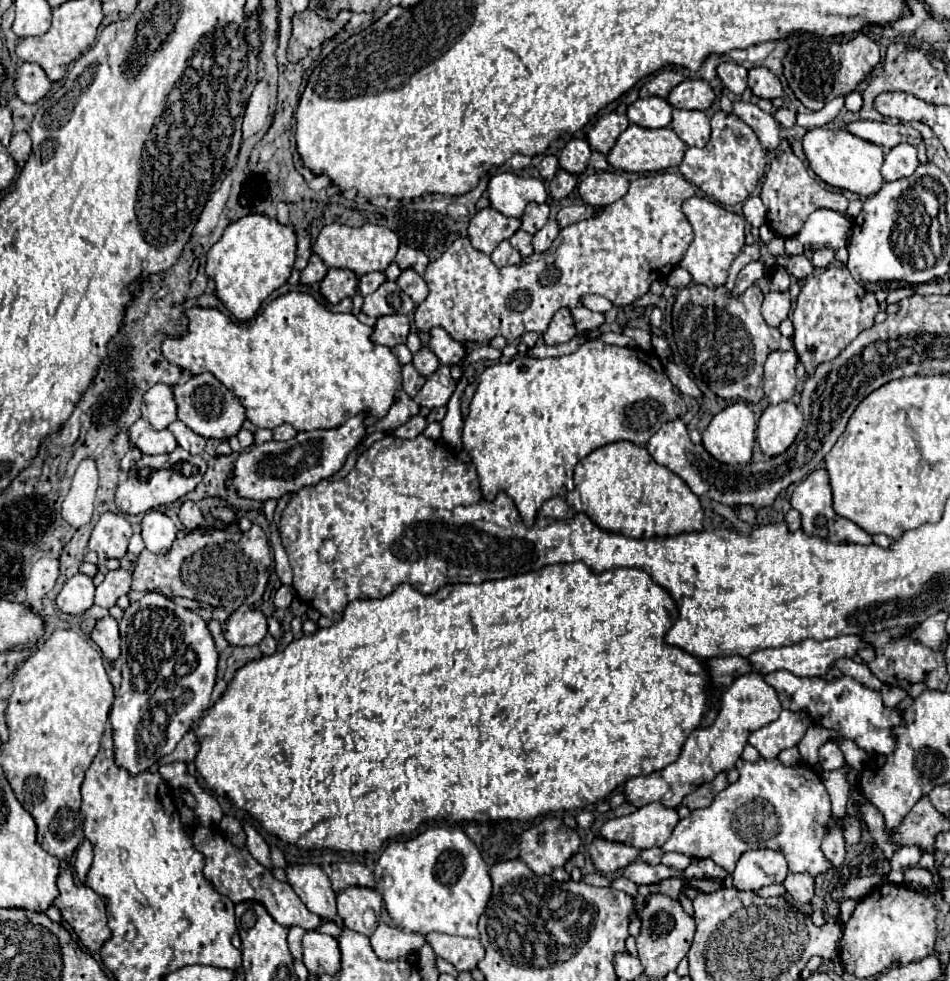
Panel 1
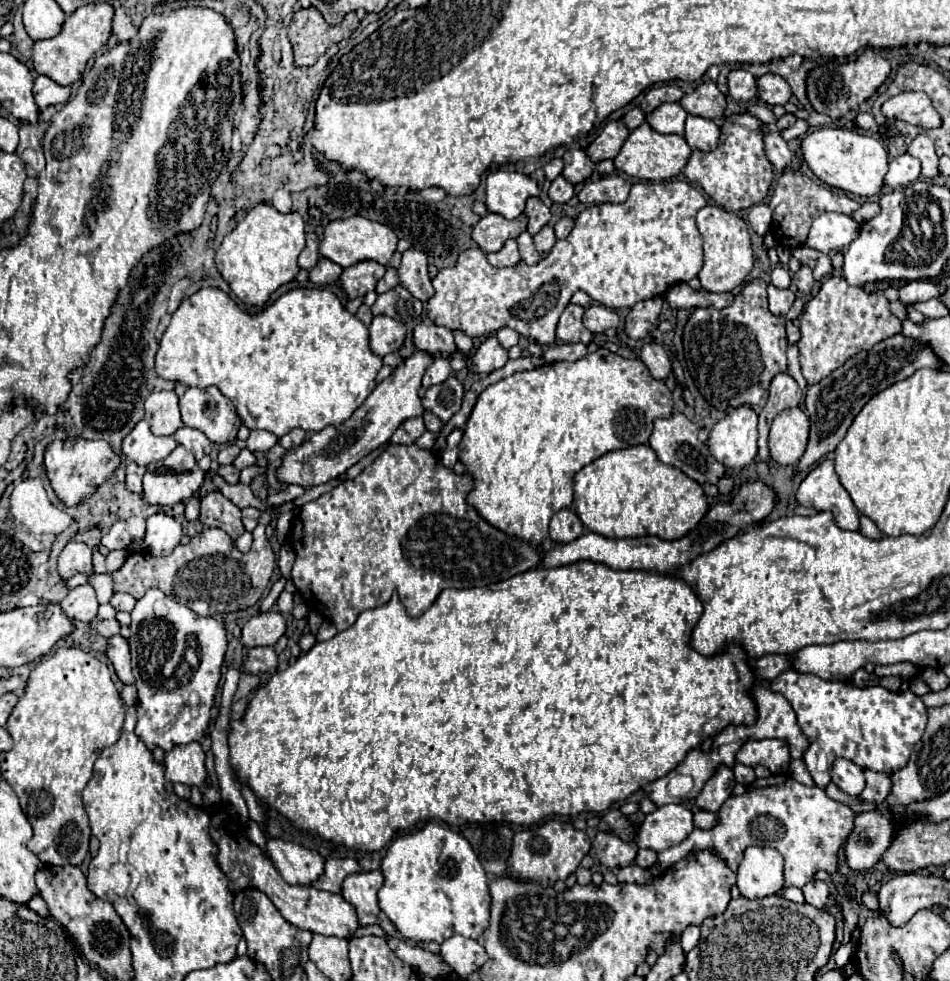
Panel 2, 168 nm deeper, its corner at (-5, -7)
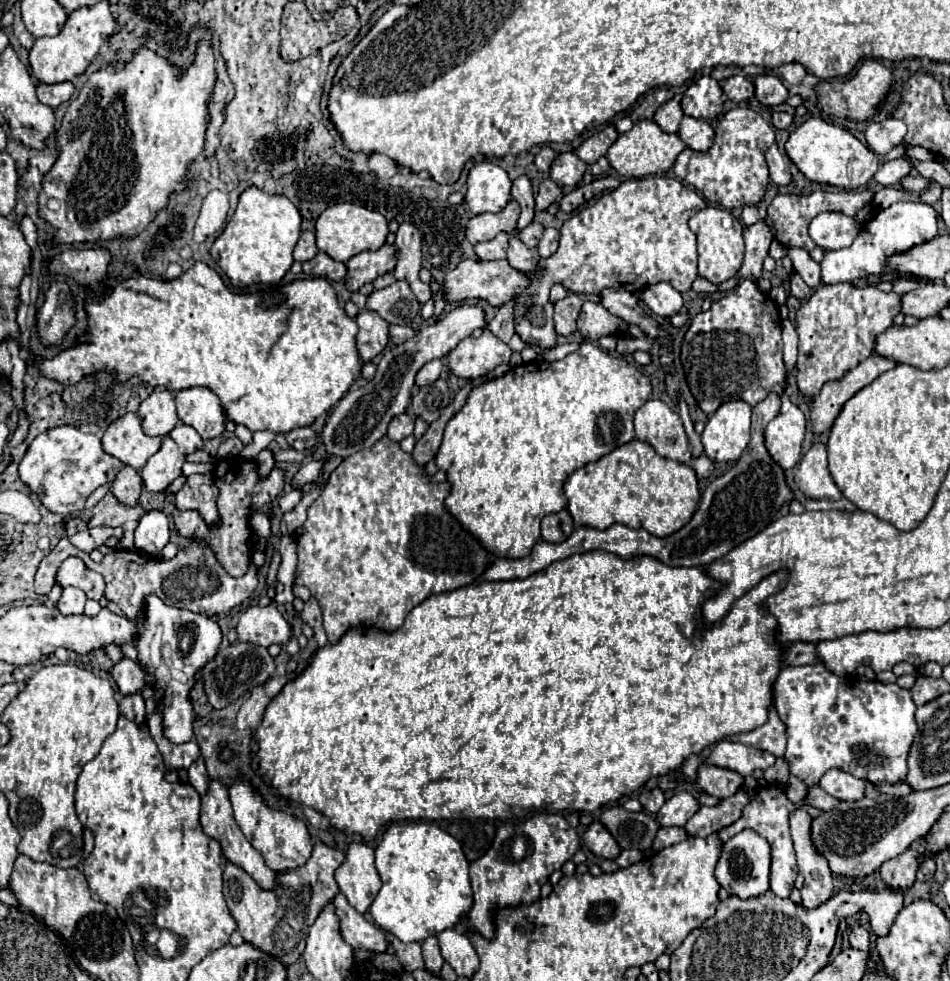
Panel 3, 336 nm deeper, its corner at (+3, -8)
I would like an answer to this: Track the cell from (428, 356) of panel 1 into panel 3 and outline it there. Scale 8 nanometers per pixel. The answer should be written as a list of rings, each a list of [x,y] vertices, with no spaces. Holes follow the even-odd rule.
[[[432,360],[420,368],[420,372],[416,374],[416,384],[418,386],[432,384],[434,380],[438,380],[440,372],[442,372],[442,360]]]

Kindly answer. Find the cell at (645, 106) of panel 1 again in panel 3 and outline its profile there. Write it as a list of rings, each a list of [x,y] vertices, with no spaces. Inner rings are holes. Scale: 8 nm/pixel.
[[[676,98],[668,100],[664,106],[660,106],[660,110],[656,110],[654,122],[664,130],[664,132],[678,132],[680,120],[682,120],[684,112],[680,108],[680,102]]]

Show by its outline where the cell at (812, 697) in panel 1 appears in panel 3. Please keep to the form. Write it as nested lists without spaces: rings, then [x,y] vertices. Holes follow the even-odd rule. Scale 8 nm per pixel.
[[[824,664],[814,666],[786,666],[776,684],[774,684],[774,706],[778,710],[780,720],[786,724],[788,734],[788,746],[784,758],[788,760],[790,774],[794,774],[804,784],[818,784],[824,772],[838,768],[844,772],[850,772],[852,776],[878,784],[900,784],[904,782],[908,774],[908,752],[912,746],[912,740],[916,736],[916,704],[912,700],[912,692],[906,688],[900,688],[898,684],[882,684],[878,680],[866,682],[856,676],[836,676],[832,674]],[[854,750],[870,750],[882,758],[856,758]]]

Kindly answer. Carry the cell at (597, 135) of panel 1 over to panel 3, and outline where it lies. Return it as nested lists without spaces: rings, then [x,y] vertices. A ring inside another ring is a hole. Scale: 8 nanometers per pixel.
[[[608,124],[604,130],[600,130],[598,134],[590,136],[580,148],[578,148],[578,156],[582,162],[586,164],[594,164],[600,156],[606,156],[608,148],[616,142],[618,132],[614,128],[614,124]]]

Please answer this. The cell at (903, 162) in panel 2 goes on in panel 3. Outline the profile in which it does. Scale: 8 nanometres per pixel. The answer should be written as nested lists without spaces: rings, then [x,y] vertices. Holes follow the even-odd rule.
[[[896,158],[896,160],[884,162],[880,170],[874,174],[874,180],[882,186],[892,186],[892,184],[898,184],[898,180],[908,174],[910,174],[910,162],[906,158]]]

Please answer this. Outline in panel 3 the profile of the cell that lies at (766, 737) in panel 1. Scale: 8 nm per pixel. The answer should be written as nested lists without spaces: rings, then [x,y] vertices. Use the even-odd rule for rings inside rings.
[[[720,740],[710,756],[704,760],[706,764],[712,766],[720,766],[720,768],[728,768],[734,770],[742,776],[750,776],[754,770],[766,770],[774,764],[774,756],[762,750],[754,750],[750,746],[742,746],[740,742],[730,742],[730,740]]]

